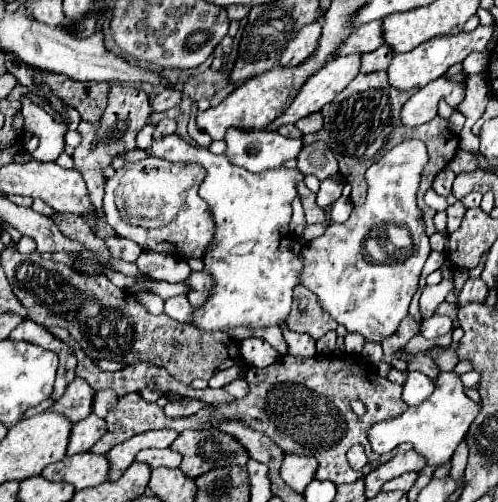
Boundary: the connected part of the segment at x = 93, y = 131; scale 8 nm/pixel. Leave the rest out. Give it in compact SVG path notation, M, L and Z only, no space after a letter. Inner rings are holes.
M110 86L108 90L108 104L106 110L102 114L102 118L98 122L86 122L82 120L78 126L78 134L82 136L80 146L76 146L72 160L74 160L74 168L82 174L86 188L88 188L88 196L92 202L92 222L94 228L92 232L100 238L106 240L114 234L114 228L104 220L104 210L102 210L102 198L104 198L104 184L106 184L106 176L104 176L104 168L112 164L112 160L120 154L126 154L130 150L136 148L136 134L146 126L148 118L150 118L152 110L150 110L150 100L146 96L146 92L142 88L134 88L134 86ZM92 140L96 140L96 148L92 146Z

